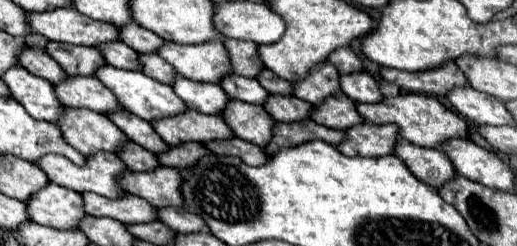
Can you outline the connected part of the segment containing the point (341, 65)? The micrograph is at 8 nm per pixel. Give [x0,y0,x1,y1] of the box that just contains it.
[328,47,362,73]

